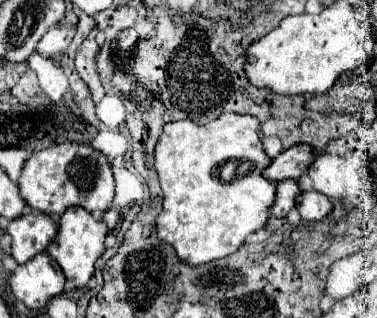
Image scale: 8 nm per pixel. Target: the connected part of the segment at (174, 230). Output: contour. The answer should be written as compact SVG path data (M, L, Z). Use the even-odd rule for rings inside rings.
M224 113L206 125L188 119L164 125L162 137L156 145L156 171L164 191L164 211L156 219L156 227L158 237L170 243L178 257L188 261L188 265L200 265L236 253L248 233L266 225L270 207L276 199L276 185L262 175L272 159L264 153L258 129L260 121L256 117L236 113Z

